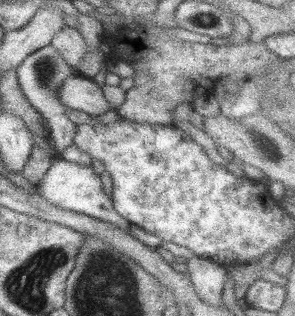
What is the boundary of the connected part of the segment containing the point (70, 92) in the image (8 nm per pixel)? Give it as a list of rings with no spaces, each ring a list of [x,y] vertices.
[[[77,73],[67,76],[61,87],[57,89],[60,104],[63,104],[63,107],[85,112],[92,117],[109,111],[109,102],[103,98],[102,88],[91,81]]]

